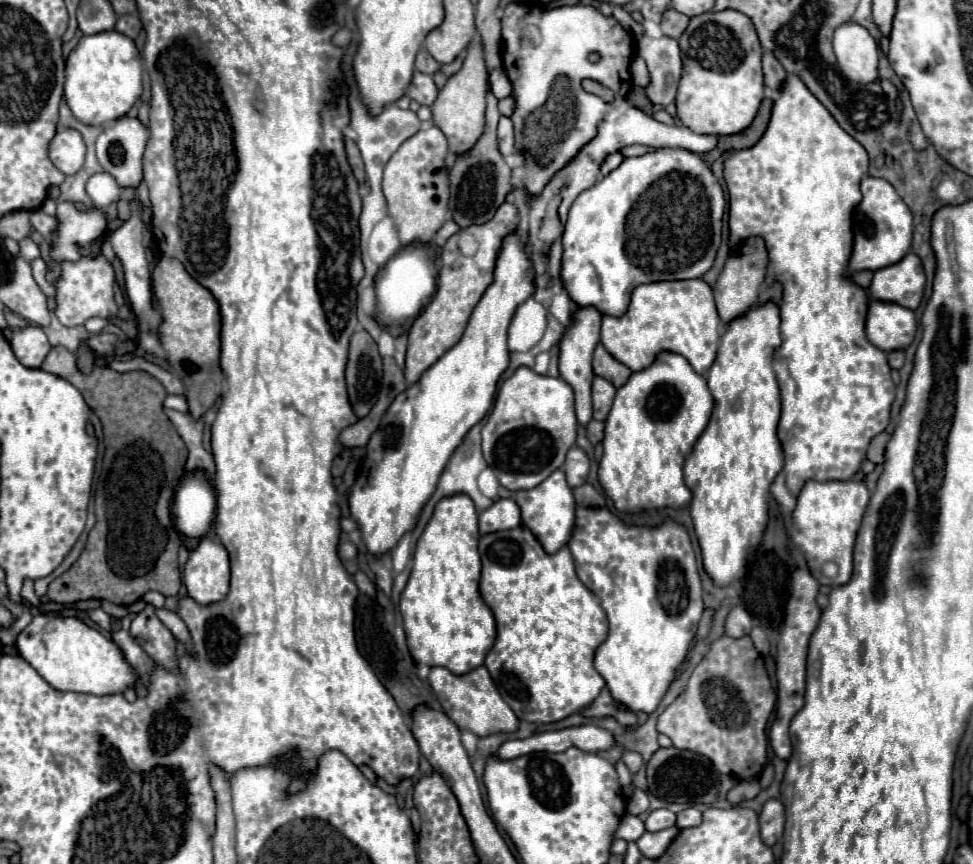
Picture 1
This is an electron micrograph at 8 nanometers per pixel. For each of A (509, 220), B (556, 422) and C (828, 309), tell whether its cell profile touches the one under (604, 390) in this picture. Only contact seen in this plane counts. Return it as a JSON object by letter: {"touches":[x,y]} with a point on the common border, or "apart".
{"A":"apart","B":"apart","C":"apart"}

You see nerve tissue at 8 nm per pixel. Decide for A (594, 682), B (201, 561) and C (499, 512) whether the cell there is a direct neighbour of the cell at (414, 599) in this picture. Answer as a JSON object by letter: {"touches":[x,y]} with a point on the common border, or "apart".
{"A":{"touches":[484,600]},"B":"apart","C":{"touches":[478,524]}}

